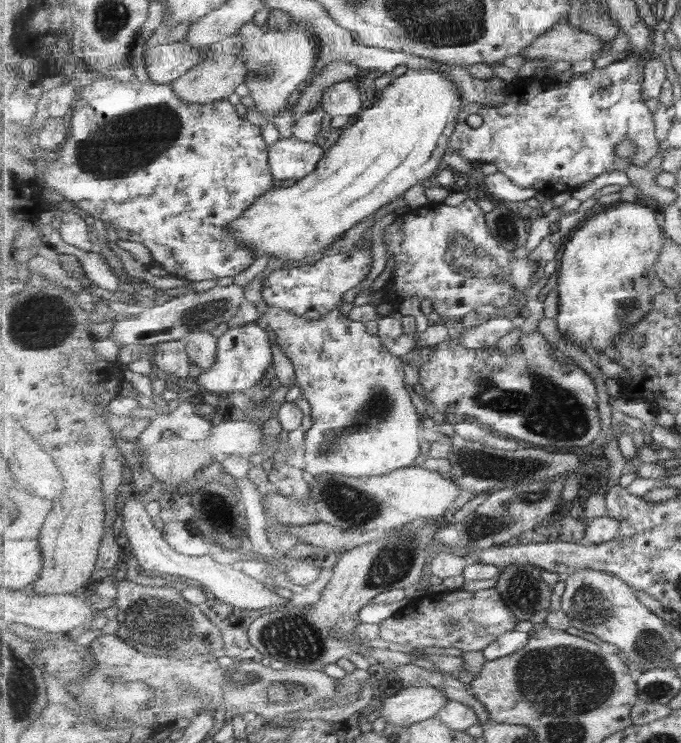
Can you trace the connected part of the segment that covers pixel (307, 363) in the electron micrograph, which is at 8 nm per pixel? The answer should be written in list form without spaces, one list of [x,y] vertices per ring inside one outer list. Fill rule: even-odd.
[[[267,306],[267,310],[263,315],[260,315],[258,321],[260,326],[267,330],[273,331],[276,337],[276,344],[281,347],[284,357],[289,359],[294,366],[296,374],[296,384],[301,389],[302,398],[305,398],[310,407],[310,416],[313,418],[315,425],[311,426],[304,434],[303,448],[305,453],[305,463],[307,463],[306,473],[309,477],[318,478],[323,475],[341,475],[349,476],[350,478],[373,478],[377,476],[386,476],[391,472],[401,470],[402,468],[415,467],[415,458],[420,455],[421,450],[421,429],[423,428],[419,414],[417,414],[417,406],[411,402],[409,390],[405,385],[405,374],[403,374],[402,358],[394,356],[387,348],[384,348],[383,340],[378,334],[373,335],[367,332],[365,323],[360,321],[350,320],[344,311],[344,308],[337,308],[326,315],[321,316],[321,319],[307,319],[303,315],[292,313],[291,311],[275,306]]]

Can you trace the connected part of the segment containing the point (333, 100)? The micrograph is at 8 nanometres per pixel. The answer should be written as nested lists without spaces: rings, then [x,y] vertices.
[[[343,80],[326,88],[322,96],[322,106],[333,116],[355,116],[361,112],[361,92],[359,83]]]

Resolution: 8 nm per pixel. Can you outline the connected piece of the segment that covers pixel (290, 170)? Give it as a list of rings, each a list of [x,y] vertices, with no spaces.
[[[282,138],[270,146],[269,160],[277,180],[303,180],[316,170],[326,149],[319,144],[292,138]]]

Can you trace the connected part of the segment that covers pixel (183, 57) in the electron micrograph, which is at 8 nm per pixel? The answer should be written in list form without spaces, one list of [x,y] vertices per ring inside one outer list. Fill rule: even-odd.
[[[183,40],[146,49],[145,69],[149,80],[157,84],[171,85],[187,74],[193,66],[208,60],[209,50],[206,47],[197,49]]]

